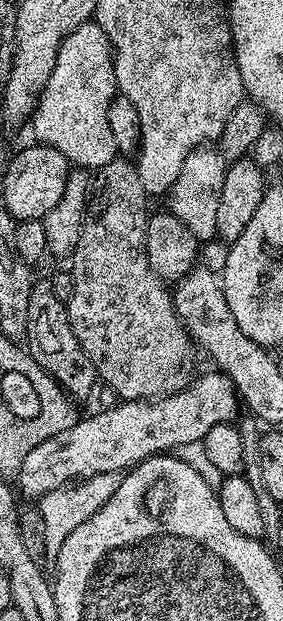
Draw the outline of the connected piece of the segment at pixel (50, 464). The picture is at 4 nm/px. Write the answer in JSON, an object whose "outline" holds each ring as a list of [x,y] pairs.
{"outline":[[[221,370],[213,371],[202,376],[197,375],[186,389],[178,393],[138,401],[124,400],[98,414],[77,419],[76,423],[66,432],[43,441],[26,456],[22,462],[22,468],[16,475],[21,492],[26,496],[39,498],[46,492],[56,491],[62,486],[71,485],[90,476],[100,475],[102,472],[127,471],[132,466],[131,458],[143,462],[155,454],[175,451],[182,444],[203,441],[206,433],[210,432],[210,428],[215,424],[232,422],[238,408],[240,409],[239,393],[228,374]]]}

